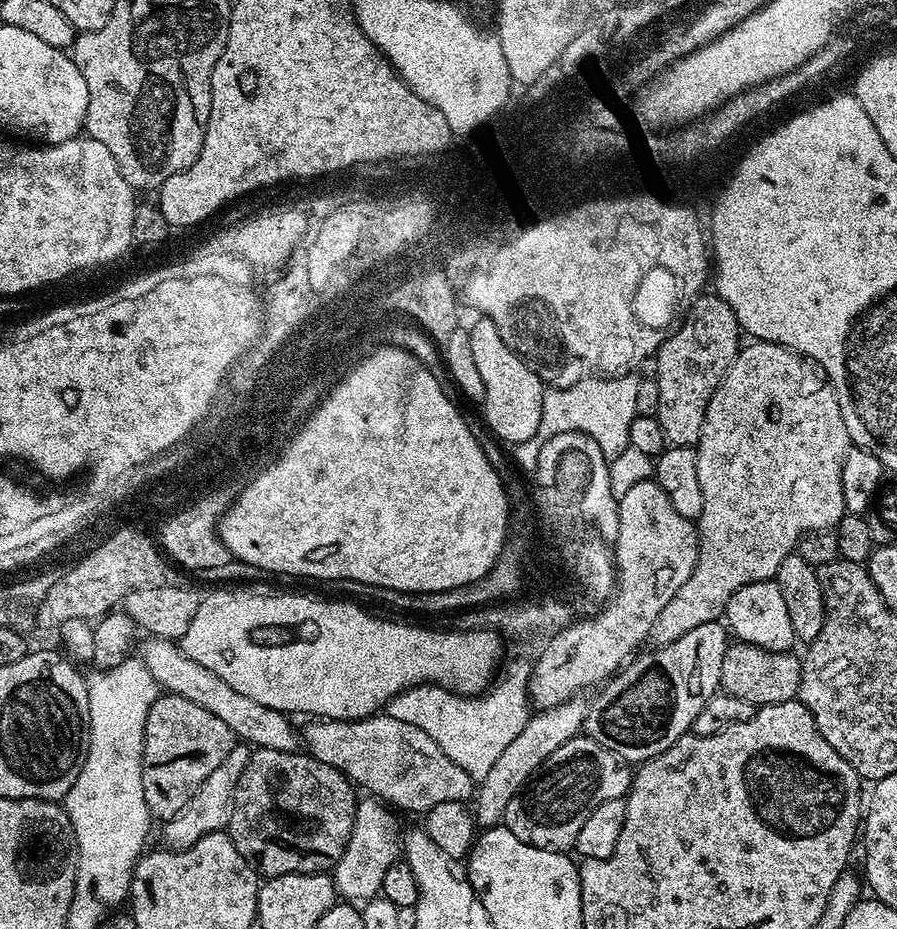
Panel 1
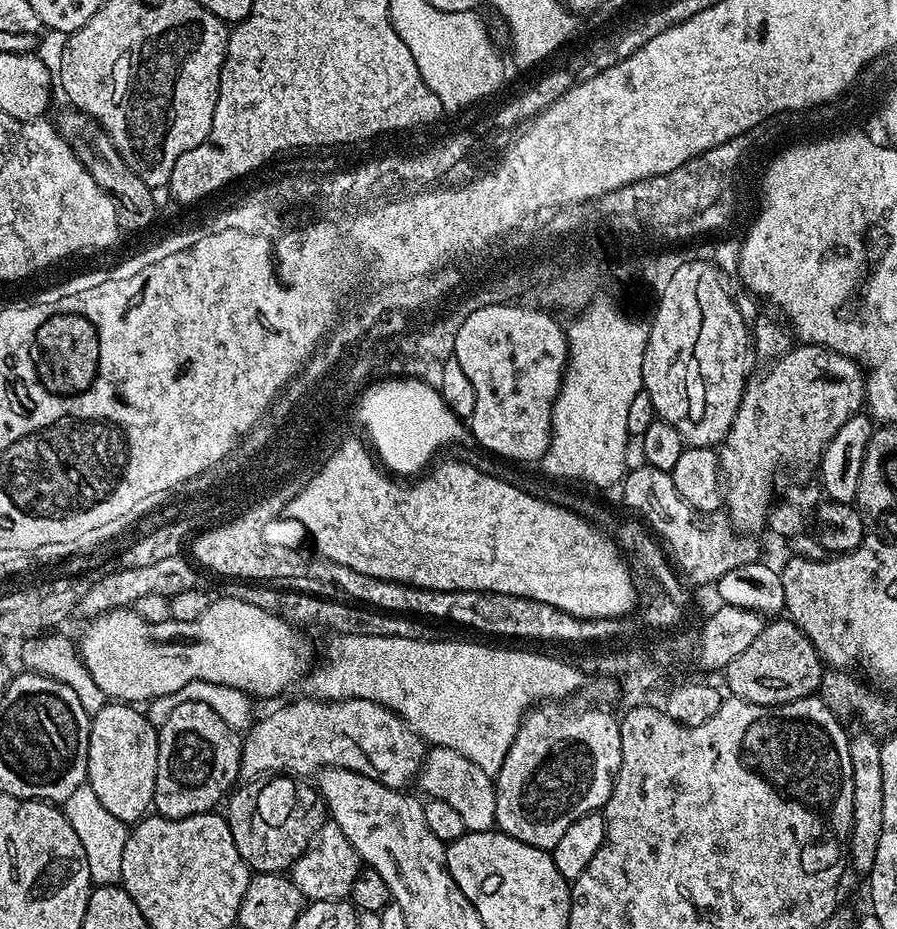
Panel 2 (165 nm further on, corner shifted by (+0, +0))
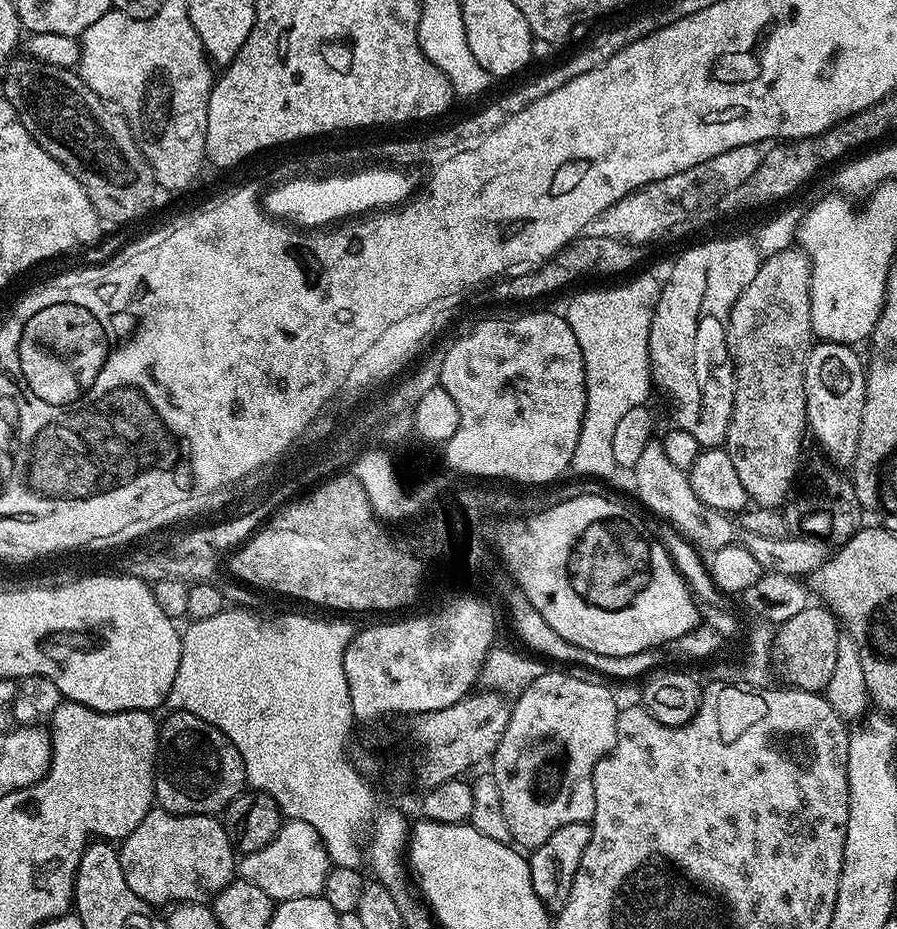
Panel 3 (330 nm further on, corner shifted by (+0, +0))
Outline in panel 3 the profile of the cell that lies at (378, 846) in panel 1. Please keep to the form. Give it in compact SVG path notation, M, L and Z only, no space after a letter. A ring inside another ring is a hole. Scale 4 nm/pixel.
M285 819L276 837L262 846L262 850L246 852L239 857L238 876L246 882L254 882L254 886L259 886L273 902L279 902L321 895L329 867L328 851L318 830L307 822Z

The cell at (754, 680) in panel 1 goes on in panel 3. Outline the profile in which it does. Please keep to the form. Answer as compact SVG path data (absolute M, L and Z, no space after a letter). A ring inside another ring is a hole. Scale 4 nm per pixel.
M809 606L803 608L794 618L786 618L784 624L779 625L775 643L775 659L778 663L778 676L785 685L793 688L801 688L807 692L823 693L833 677L834 662L837 661L838 636L842 631L842 625L833 612L826 606Z

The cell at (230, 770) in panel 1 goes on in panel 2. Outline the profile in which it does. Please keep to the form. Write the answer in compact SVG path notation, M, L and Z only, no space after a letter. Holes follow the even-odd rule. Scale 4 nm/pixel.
M303 699L272 711L260 721L257 719L247 729L241 741L241 781L256 782L269 774L308 778L321 768L345 768L404 790L419 777L426 742L397 712L373 700Z

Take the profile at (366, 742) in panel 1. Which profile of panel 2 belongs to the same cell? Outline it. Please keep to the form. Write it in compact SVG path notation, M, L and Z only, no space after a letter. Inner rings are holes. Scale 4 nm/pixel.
M429 747L418 777L419 784L425 797L450 802L450 807L457 814L462 814L462 822L466 822L468 831L493 831L496 823L496 786L493 777L482 774L482 770L478 770L470 758L462 758L458 750Z

